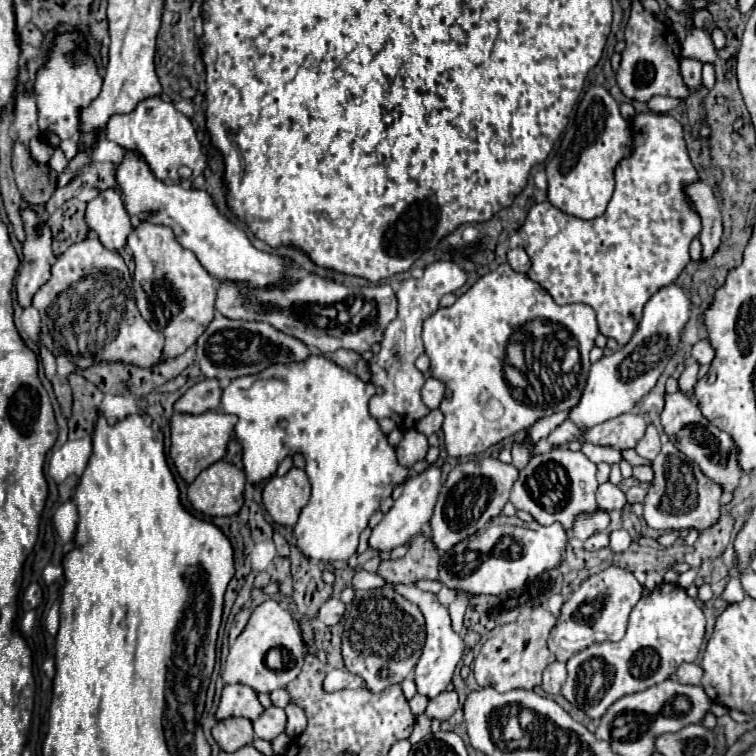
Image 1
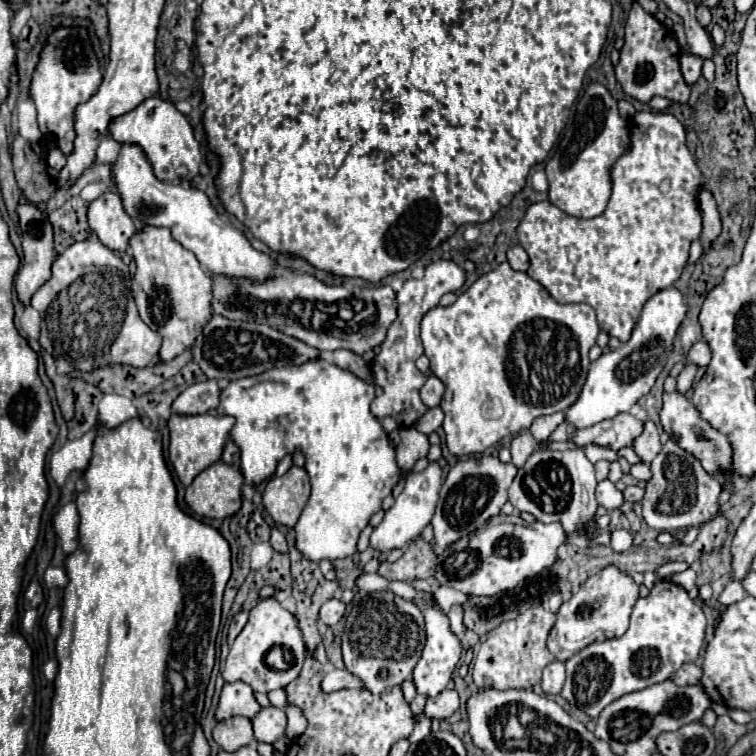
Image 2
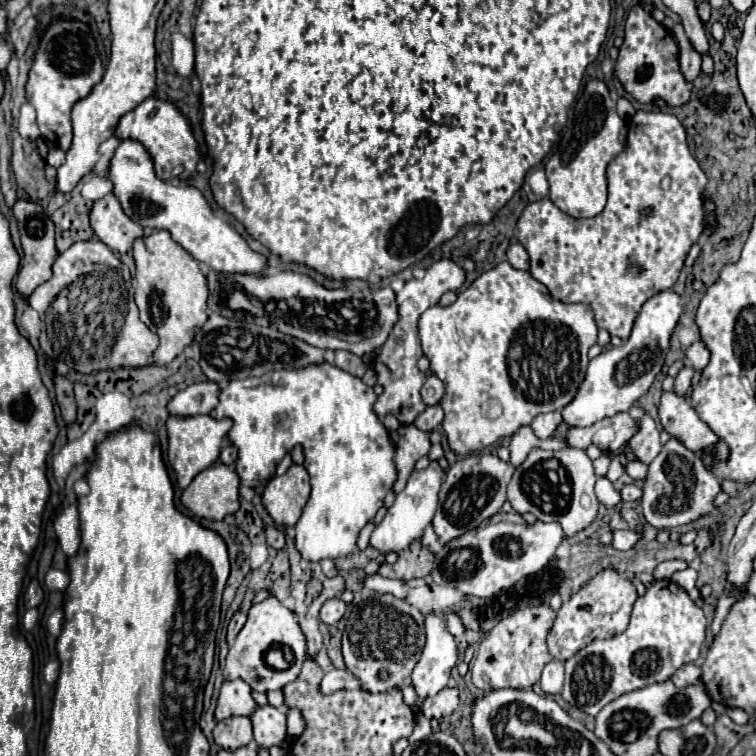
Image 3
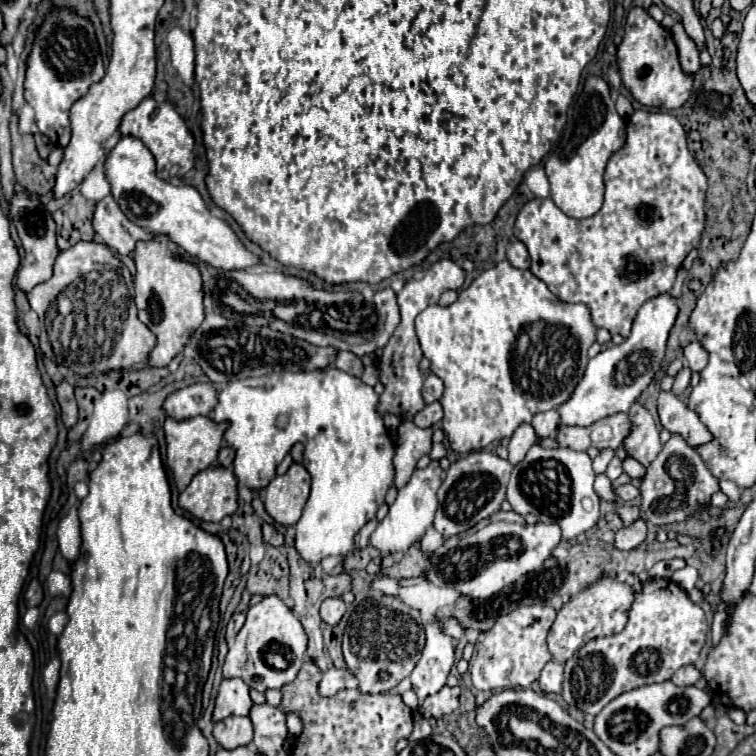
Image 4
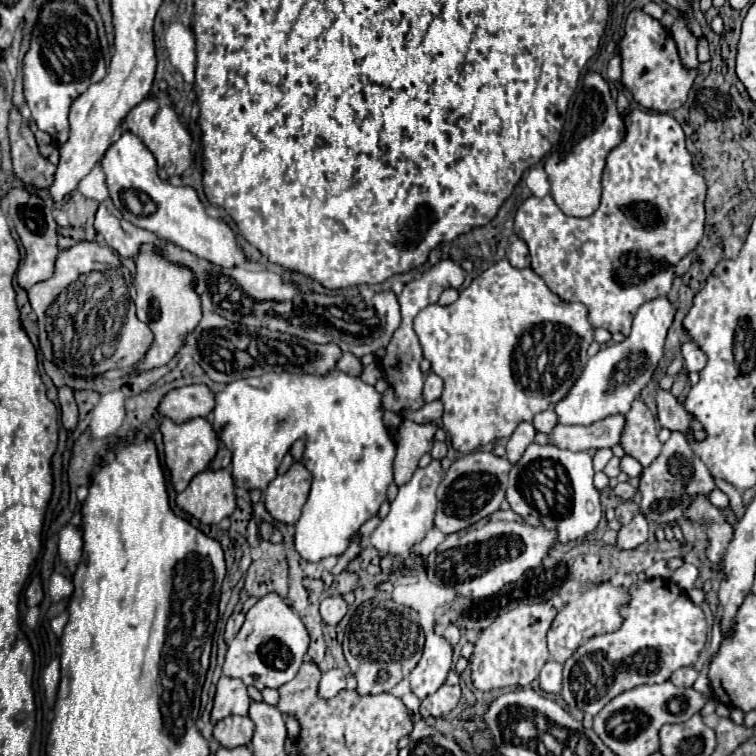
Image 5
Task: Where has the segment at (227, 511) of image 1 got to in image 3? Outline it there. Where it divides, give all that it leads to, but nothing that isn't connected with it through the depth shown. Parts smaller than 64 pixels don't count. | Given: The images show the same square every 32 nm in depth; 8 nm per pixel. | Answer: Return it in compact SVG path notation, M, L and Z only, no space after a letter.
M226 464L202 470L182 494L182 504L206 520L224 520L240 508L240 476Z

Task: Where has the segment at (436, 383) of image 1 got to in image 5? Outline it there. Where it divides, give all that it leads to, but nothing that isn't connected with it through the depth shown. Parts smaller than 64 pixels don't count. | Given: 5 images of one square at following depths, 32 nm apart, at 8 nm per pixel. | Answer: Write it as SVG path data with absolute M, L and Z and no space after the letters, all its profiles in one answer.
M430 372L430 374L426 376L422 396L424 396L426 402L434 402L434 400L438 400L438 398L442 396L442 380L440 380L434 372Z

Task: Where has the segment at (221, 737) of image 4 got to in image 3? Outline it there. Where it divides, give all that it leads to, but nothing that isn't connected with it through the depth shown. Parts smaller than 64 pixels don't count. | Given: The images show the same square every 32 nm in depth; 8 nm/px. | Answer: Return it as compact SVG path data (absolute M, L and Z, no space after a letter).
M232 716L220 720L214 728L214 742L224 750L238 750L252 742L252 722L244 716Z

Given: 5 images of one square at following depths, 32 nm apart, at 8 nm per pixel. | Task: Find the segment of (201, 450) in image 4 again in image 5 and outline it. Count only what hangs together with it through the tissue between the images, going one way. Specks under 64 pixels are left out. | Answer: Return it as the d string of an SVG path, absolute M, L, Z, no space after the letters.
M164 418L160 432L164 436L164 454L166 454L166 466L172 476L172 484L176 492L182 492L190 484L190 480L198 472L206 470L210 462L216 458L216 452L220 446L220 432L206 418L192 418L182 424L176 424L174 420Z

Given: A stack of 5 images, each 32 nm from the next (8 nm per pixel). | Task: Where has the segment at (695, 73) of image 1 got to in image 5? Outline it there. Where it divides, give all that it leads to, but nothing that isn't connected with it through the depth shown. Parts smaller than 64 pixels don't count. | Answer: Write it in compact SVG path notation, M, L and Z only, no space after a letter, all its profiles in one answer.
M678 18L672 28L670 28L672 36L674 36L674 42L678 46L678 54L680 54L680 60L684 64L684 68L692 70L692 68L698 68L700 62L698 62L698 54L696 54L696 38L686 30L686 24L684 24L684 18Z

